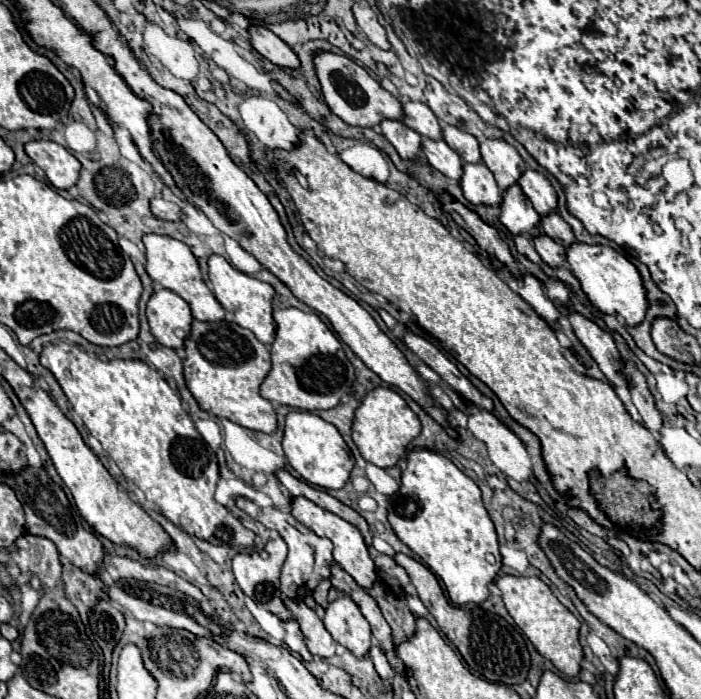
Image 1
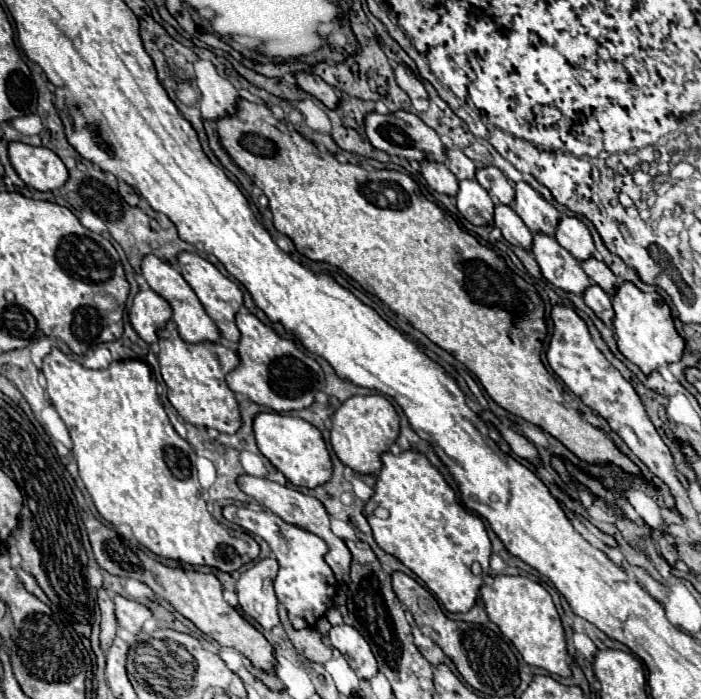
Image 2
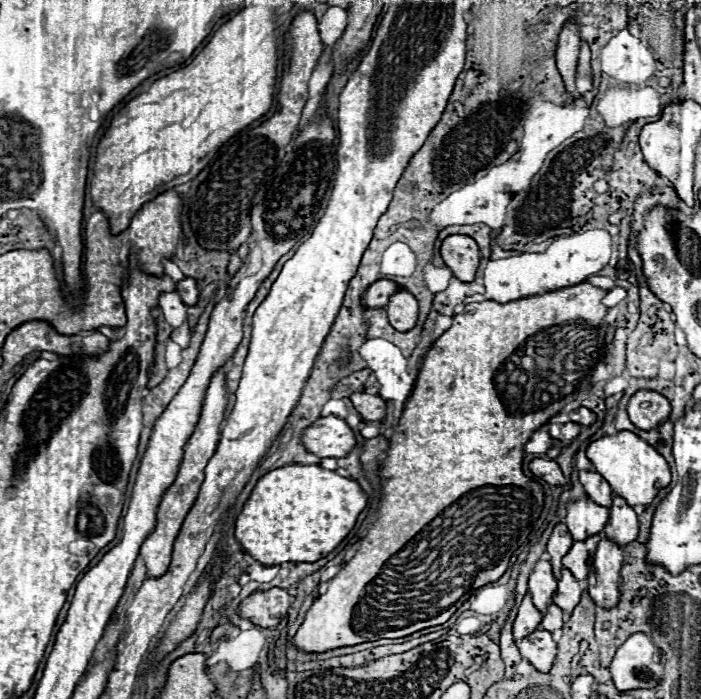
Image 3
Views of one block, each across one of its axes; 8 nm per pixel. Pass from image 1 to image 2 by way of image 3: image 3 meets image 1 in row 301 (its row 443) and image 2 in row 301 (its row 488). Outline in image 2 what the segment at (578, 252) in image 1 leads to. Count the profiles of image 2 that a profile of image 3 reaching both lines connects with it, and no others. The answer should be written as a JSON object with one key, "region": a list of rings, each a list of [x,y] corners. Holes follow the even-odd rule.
{"region":[[[622,282],[612,296],[614,306],[614,332],[618,350],[634,362],[644,374],[650,374],[662,366],[680,360],[680,352],[684,352],[684,338],[676,332],[670,308],[660,300],[658,294],[644,294],[632,282]]]}

